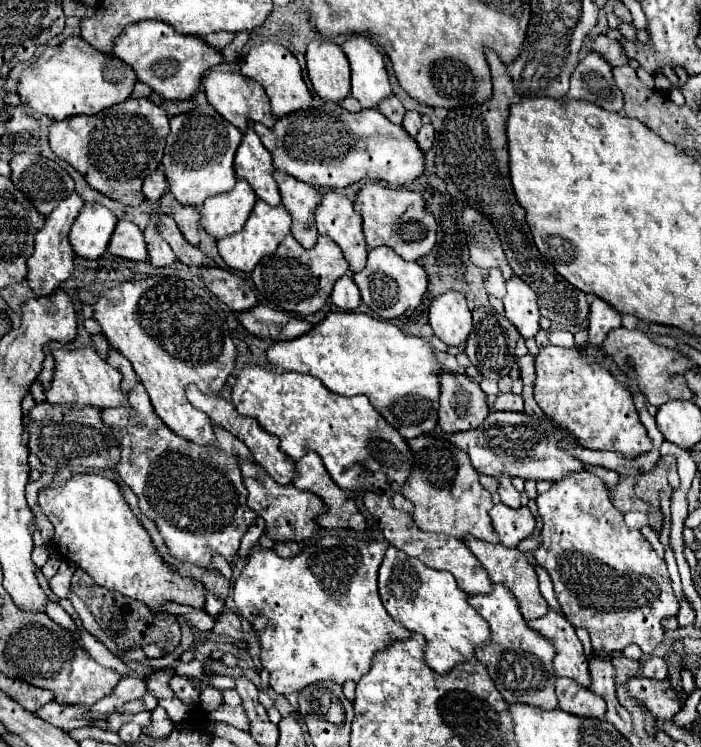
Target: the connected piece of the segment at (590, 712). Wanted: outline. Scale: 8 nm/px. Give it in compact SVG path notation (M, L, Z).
M557 678L557 698L559 708L563 712L571 712L581 718L603 718L605 716L605 700L595 692L579 686L575 680Z

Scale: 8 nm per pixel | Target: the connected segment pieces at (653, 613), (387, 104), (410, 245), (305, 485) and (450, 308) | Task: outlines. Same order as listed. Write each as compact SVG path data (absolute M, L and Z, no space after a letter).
M585 470L571 472L553 482L553 486L545 494L539 494L535 502L543 518L543 530L541 546L533 552L533 556L549 572L555 586L555 596L567 620L573 626L581 626L589 632L593 650L597 652L611 654L627 644L637 644L645 654L651 654L663 640L661 620L679 612L679 602L671 590L665 560L657 556L639 530L625 526L623 514L613 508L607 496L605 482L595 474Z
M387 96L379 106L377 106L377 110L381 110L385 116L387 116L387 120L389 122L393 122L393 124L401 124L401 120L403 120L403 114L405 114L405 108L403 108L403 104L399 102L399 98L397 96Z
M367 184L357 194L355 212L363 216L363 232L369 248L387 246L395 250L403 260L419 260L427 256L435 246L437 222L427 210L421 192Z
M309 452L305 454L299 462L295 462L297 476L293 481L293 485L300 490L309 490L309 492L315 492L327 506L327 514L319 516L319 526L321 528L349 528L349 530L355 530L355 532L363 532L367 530L367 520L365 516L359 512L357 504L355 504L355 494L349 492L349 490L343 490L339 488L333 478L329 476L323 460L319 454L315 452Z
M445 292L431 302L429 324L433 334L447 346L463 346L471 334L471 310L459 292Z

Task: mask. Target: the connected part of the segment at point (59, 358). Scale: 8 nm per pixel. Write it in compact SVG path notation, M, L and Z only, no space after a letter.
M81 348L75 352L55 350L55 374L51 388L45 392L47 402L63 408L115 408L127 404L127 392L121 390L121 372L111 368L97 352Z

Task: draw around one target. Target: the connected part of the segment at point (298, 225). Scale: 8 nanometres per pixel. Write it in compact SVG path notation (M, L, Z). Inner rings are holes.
M275 172L275 180L279 184L283 206L293 218L291 234L303 248L313 248L319 236L313 220L315 220L315 210L321 204L323 196L313 186L289 174Z

